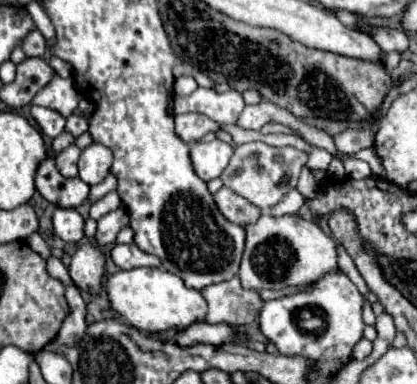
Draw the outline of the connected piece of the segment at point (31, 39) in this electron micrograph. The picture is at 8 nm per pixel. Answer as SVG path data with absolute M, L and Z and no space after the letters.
M32 29L26 37L24 37L24 43L22 43L22 49L28 57L42 57L44 51L46 51L46 39L44 35L38 31L38 29Z

